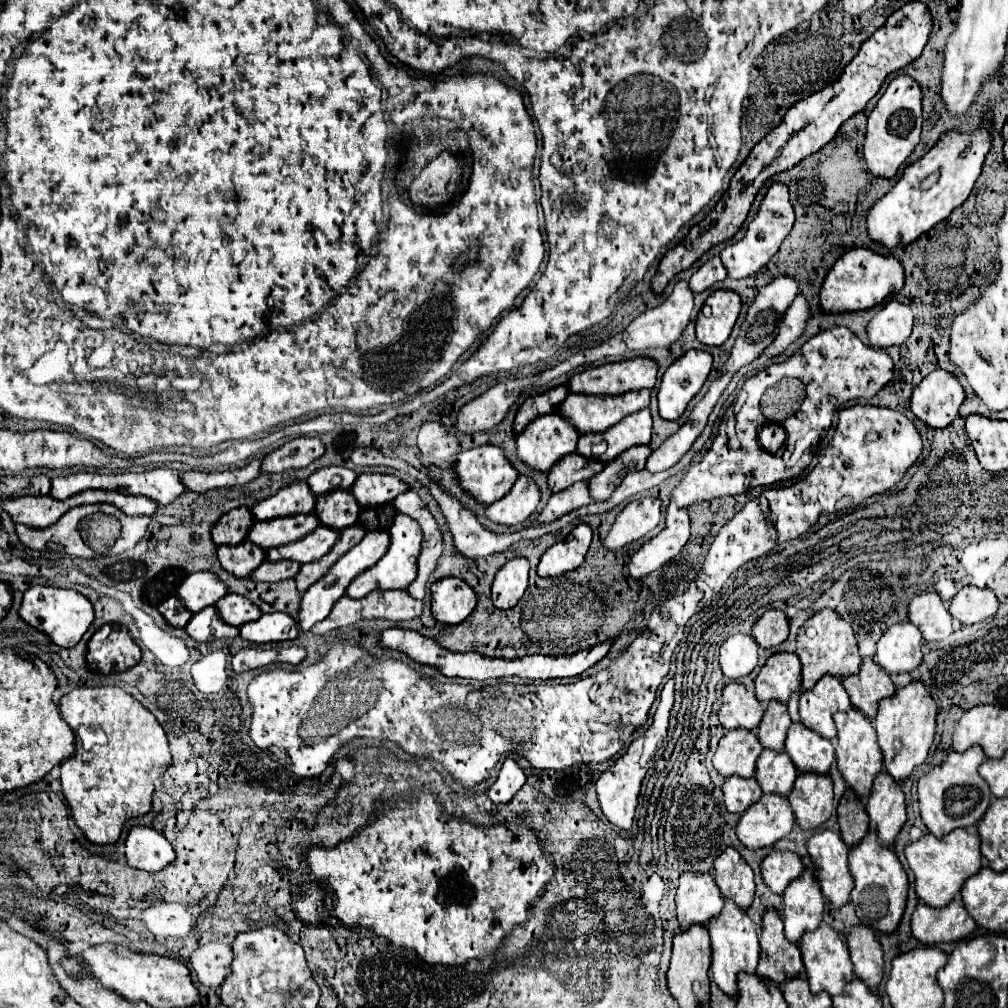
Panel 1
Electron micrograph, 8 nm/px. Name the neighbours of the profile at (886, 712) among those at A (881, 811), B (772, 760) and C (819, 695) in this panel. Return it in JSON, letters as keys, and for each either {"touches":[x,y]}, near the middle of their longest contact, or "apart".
{"A":{"touches":[891,776]},"B":"apart","C":"apart"}

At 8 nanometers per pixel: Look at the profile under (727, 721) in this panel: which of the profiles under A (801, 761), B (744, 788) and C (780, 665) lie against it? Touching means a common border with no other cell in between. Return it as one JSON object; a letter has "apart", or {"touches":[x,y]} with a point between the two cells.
{"A":"apart","B":"apart","C":{"touches":[757,698]}}

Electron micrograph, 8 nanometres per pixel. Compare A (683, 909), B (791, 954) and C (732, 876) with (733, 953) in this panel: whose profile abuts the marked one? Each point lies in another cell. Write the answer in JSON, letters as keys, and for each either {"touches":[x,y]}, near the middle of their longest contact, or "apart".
{"A":{"touches":[718,913]},"B":{"touches":[760,950]},"C":{"touches":[735,902]}}

